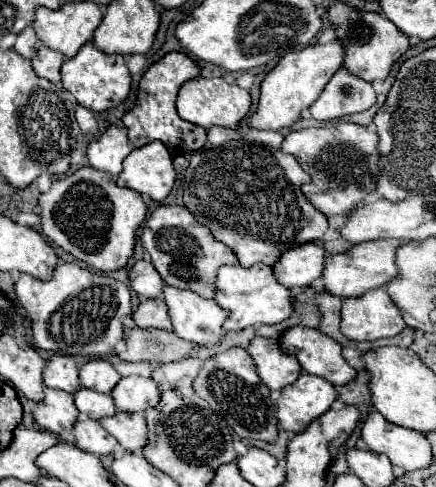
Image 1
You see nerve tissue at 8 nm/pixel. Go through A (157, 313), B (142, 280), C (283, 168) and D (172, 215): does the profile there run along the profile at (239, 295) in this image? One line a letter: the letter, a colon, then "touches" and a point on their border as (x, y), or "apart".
A: apart
B: apart
C: touches (254, 264)
D: touches (216, 275)

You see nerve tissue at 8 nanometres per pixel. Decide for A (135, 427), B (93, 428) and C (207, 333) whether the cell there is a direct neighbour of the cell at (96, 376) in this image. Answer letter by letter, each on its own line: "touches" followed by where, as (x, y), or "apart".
A: apart
B: apart
C: apart

